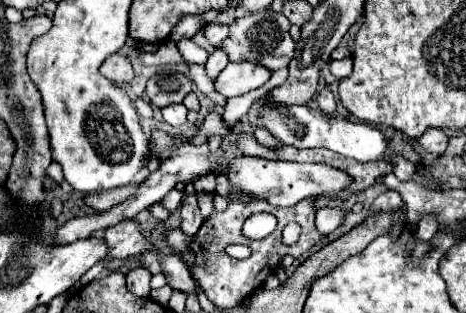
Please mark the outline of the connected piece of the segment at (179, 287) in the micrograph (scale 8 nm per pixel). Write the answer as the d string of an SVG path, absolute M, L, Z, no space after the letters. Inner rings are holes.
M160 255L160 267L162 273L168 281L168 285L176 291L182 291L186 295L196 293L194 289L194 279L190 275L190 271L186 269L186 265L180 261L180 257L176 255Z

